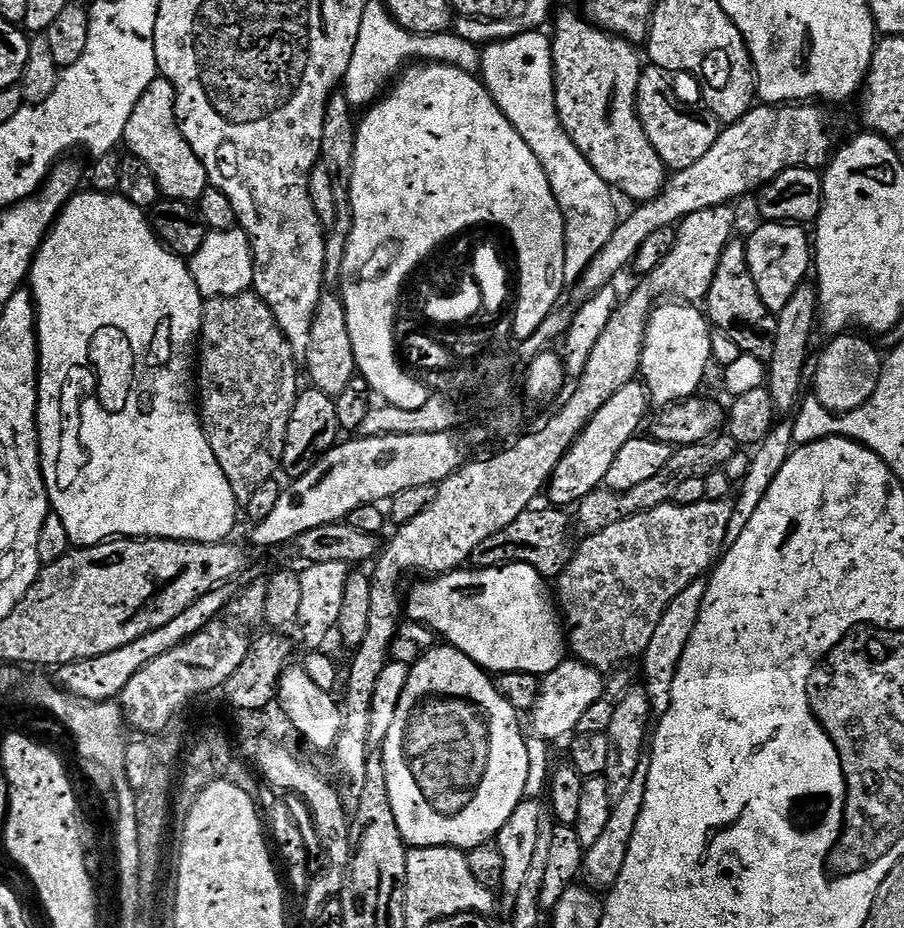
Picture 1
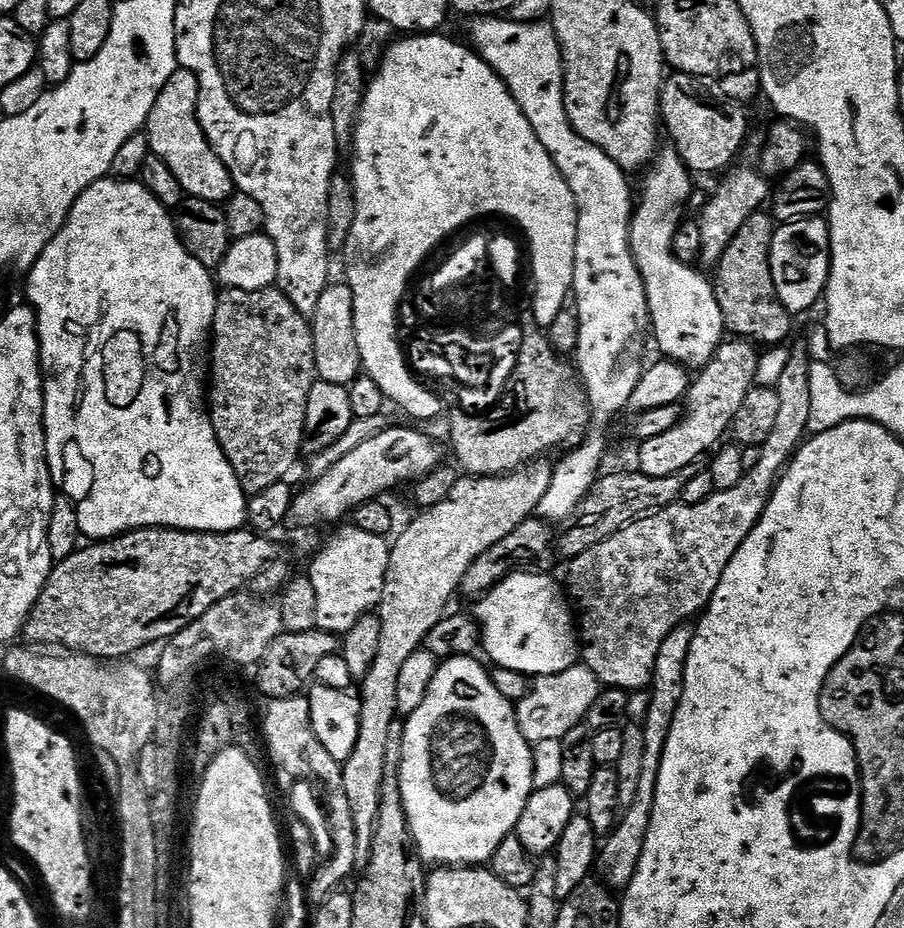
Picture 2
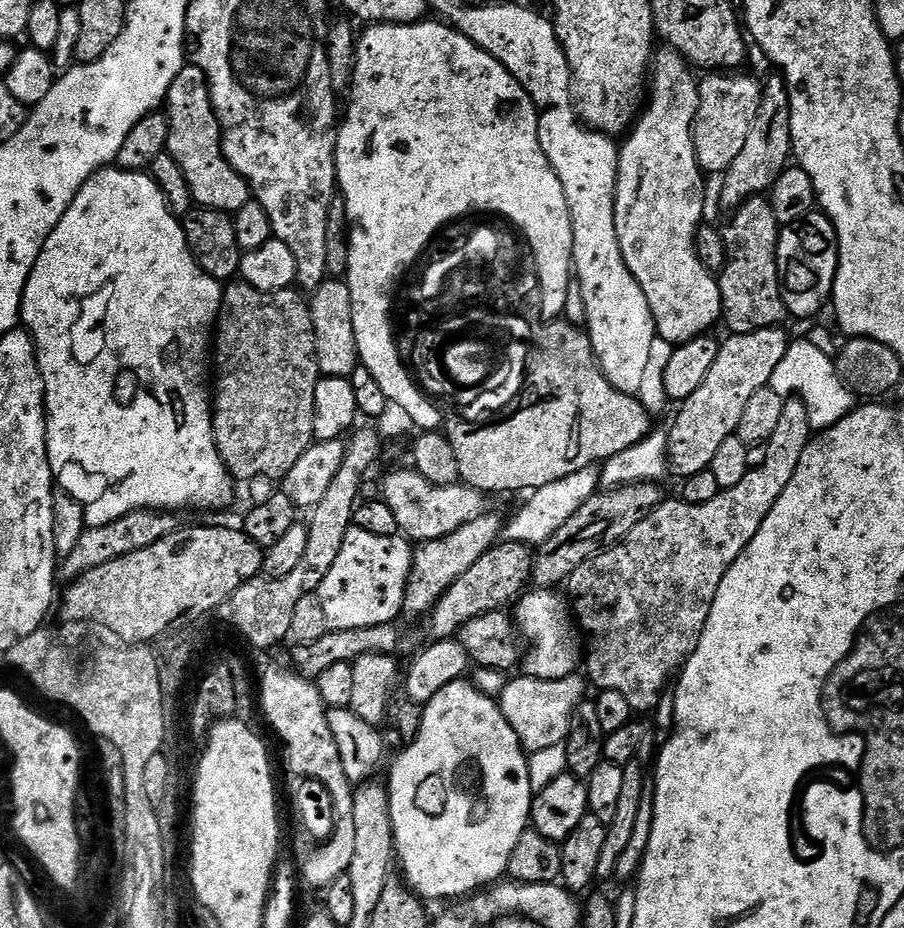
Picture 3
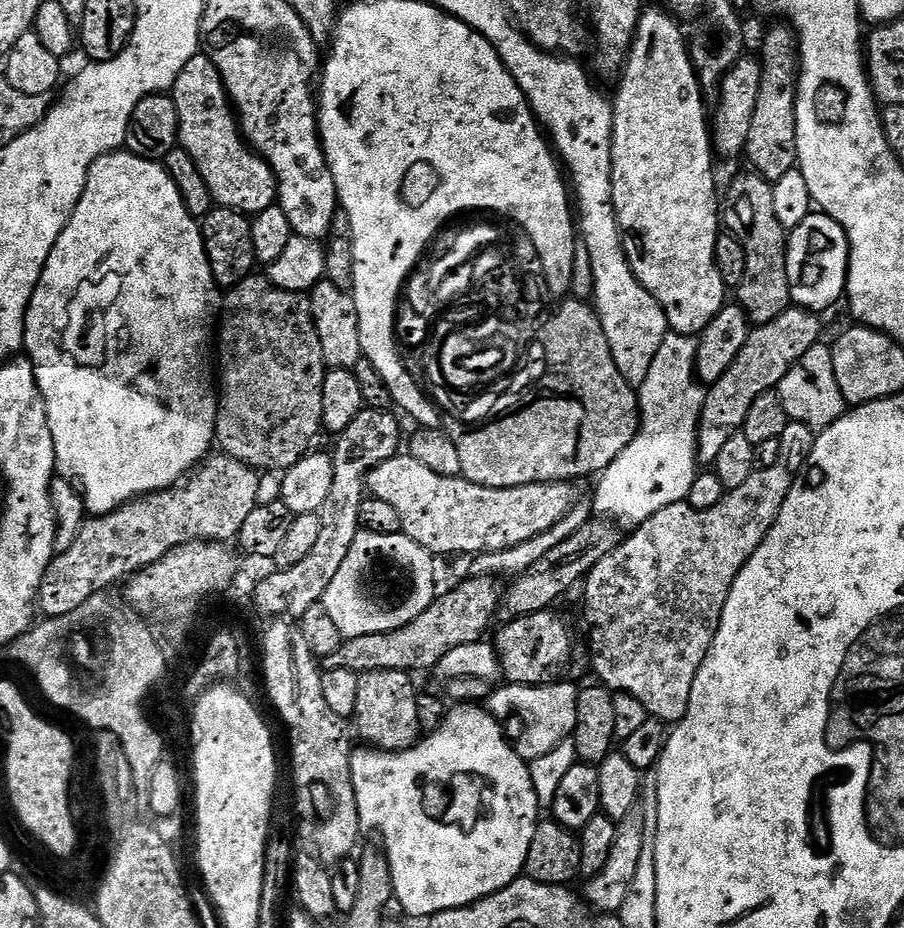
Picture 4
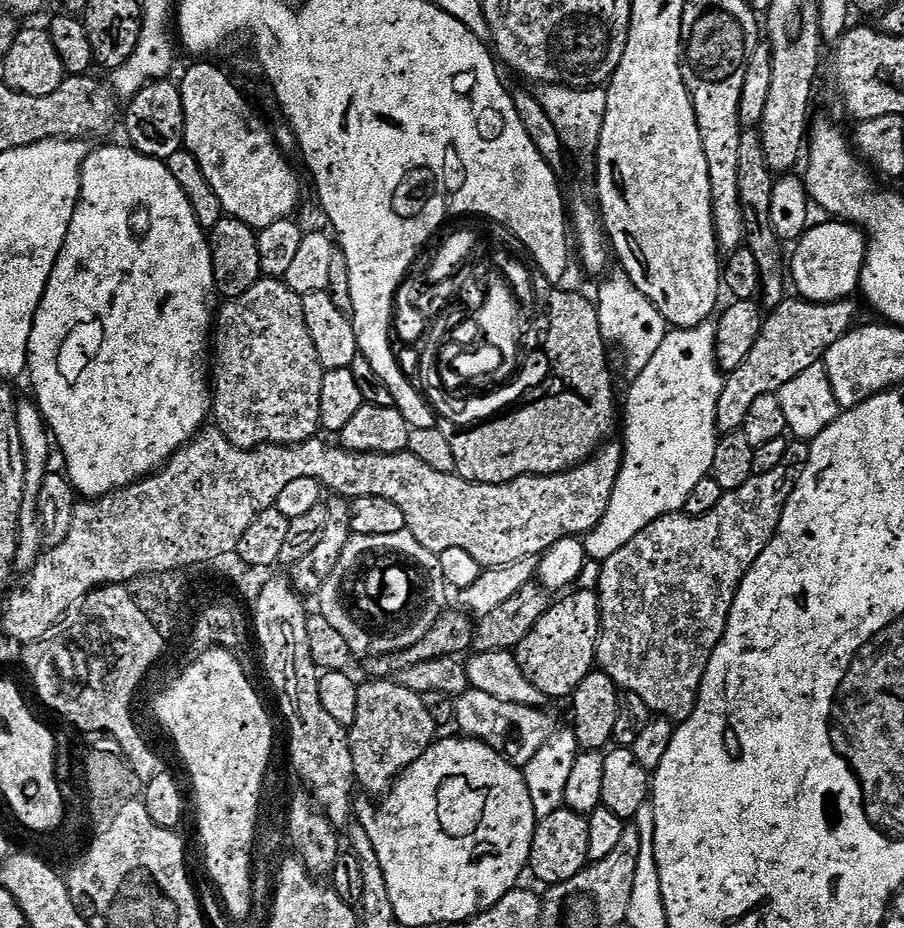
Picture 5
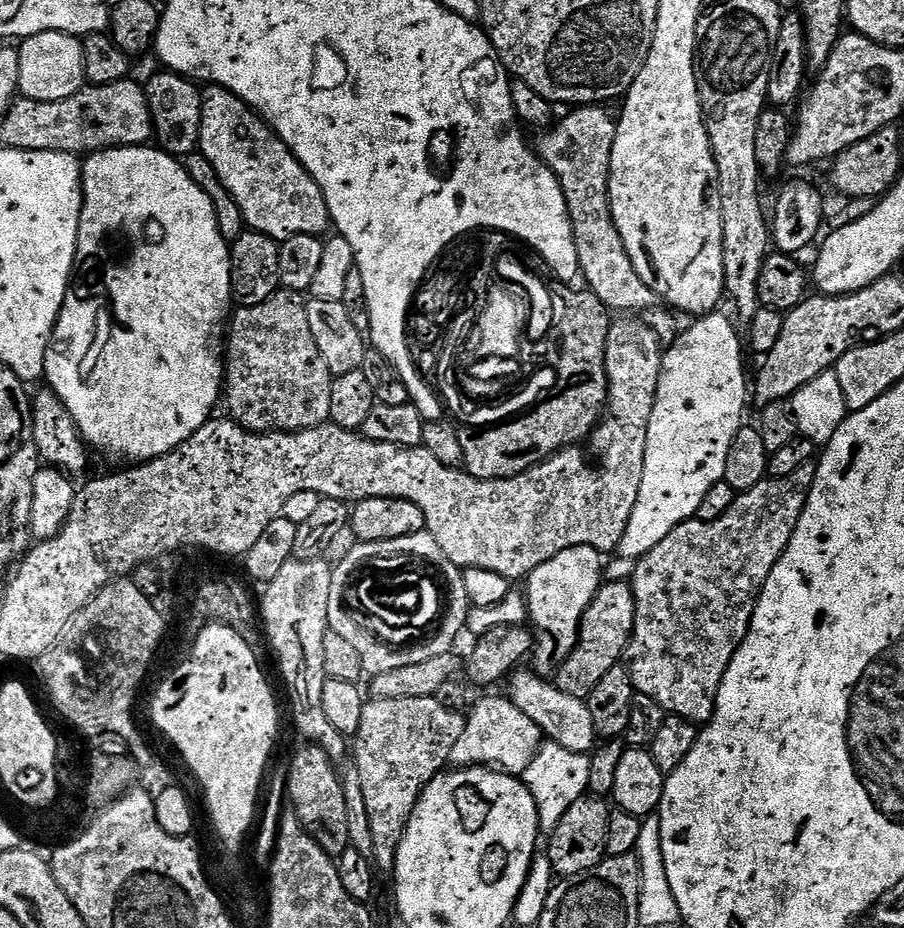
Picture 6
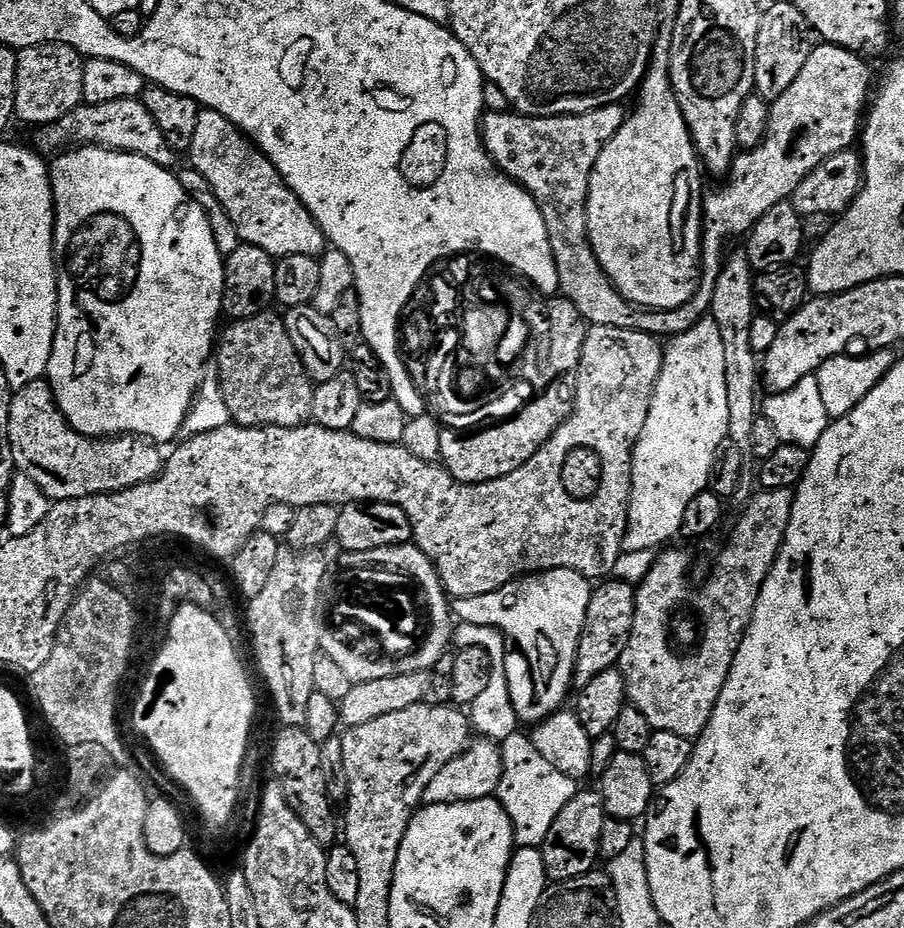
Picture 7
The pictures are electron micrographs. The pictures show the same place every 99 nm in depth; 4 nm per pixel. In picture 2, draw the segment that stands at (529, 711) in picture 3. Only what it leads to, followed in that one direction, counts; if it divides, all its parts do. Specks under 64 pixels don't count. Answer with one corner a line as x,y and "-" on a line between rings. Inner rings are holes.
583,664
572,665
558,674
539,677
517,703
519,728
534,746
545,740
561,741
566,733
583,723
601,693
600,680

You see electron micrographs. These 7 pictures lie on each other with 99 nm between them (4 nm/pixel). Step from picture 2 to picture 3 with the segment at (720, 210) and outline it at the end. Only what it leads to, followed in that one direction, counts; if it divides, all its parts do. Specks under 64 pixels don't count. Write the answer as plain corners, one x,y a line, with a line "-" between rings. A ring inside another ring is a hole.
772,74
768,81
764,80
760,89
760,105
755,115
751,117
749,133
746,139
746,146
739,151
737,158
733,160
728,170
723,173
724,185
720,188
720,200
728,207
728,210
735,210
749,200
751,196
759,196
767,193
776,185
780,175
784,173
785,168
789,167
792,151
792,131
790,130
790,102
788,101
788,84
783,76

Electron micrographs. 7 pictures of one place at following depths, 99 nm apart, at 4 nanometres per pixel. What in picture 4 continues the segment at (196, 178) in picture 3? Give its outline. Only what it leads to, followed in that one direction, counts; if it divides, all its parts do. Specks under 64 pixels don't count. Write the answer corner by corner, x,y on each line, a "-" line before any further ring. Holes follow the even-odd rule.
203,54
190,58
182,66
182,74
178,74
170,95
178,110
179,147
193,160
213,201
221,208
245,214
257,214
275,205
276,179
272,167
248,147
212,59

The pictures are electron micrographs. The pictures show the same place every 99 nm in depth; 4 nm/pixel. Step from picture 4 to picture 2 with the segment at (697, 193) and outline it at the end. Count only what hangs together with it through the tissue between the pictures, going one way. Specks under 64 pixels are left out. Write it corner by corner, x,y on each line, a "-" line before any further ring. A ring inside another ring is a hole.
675,150
669,152
661,151
653,159
647,169
648,177
644,180
644,189
639,189
638,203
632,214
632,231
630,239
632,242
632,257
640,271
640,277
646,290
648,299
648,315
650,317
651,331
656,331
656,344
661,348
665,359
671,359
678,364
698,370
712,360
713,354
720,348
726,339
726,329
722,318
722,306
718,306
716,289
713,281
708,280
699,272
699,267
691,268
683,264
678,257
672,253
672,247
676,244
676,231
680,228
680,219
684,216
684,207
692,196
693,173
687,167
680,155

